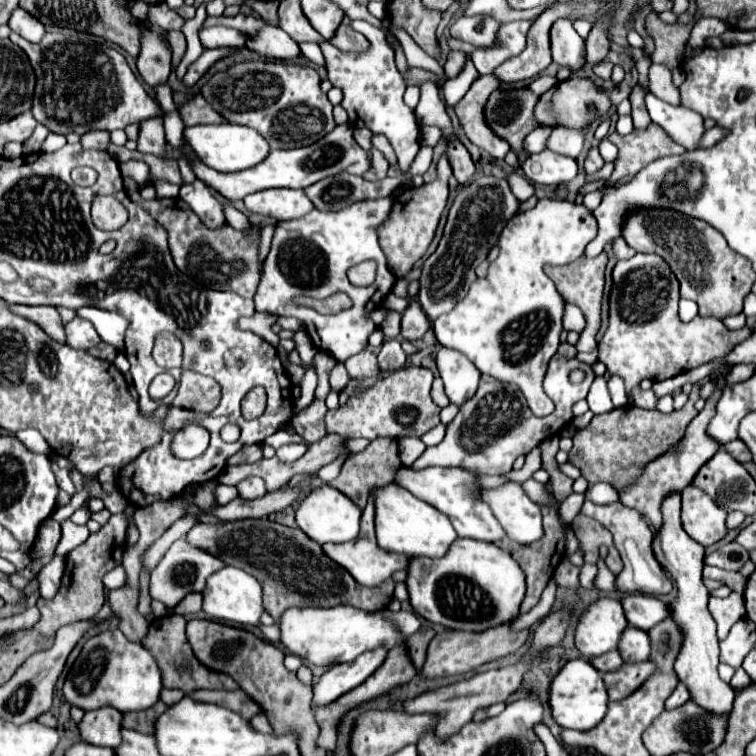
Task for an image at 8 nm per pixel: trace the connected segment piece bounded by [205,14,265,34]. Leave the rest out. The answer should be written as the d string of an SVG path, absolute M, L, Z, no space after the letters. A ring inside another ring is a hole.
M237 14L233 18L227 18L227 16L219 16L219 18L207 16L205 26L217 26L217 24L225 24L225 26L237 28L243 34L255 34L255 32L259 32L265 26L263 20L257 20L257 18L251 18L251 16L243 16L243 14Z

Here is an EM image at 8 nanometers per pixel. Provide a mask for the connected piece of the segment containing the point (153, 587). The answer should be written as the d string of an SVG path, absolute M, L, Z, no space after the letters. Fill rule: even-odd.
M183 538L173 542L171 548L167 550L165 558L155 566L155 570L151 572L151 584L149 584L149 594L151 598L155 600L161 600L167 608L175 608L185 594L189 592L201 592L205 588L205 580L219 568L223 568L225 564L207 554L205 550L199 550L199 548L193 548L191 544L187 544Z

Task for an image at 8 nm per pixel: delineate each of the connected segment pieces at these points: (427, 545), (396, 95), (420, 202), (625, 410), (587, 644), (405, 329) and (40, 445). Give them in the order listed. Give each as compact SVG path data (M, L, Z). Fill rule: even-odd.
M387 484L379 486L373 492L369 492L375 502L375 532L377 532L377 544L387 552L399 552L407 556L429 556L439 558L447 552L451 542L457 538L457 532L453 530L449 518L433 508L431 504L415 498L409 490Z
M353 20L351 26L357 28L357 32L361 32L363 36L367 36L369 50L341 52L331 42L319 42L321 52L325 56L327 78L333 86L343 90L341 106L349 114L349 124L353 128L365 126L373 134L383 134L391 142L391 146L399 158L399 168L405 174L411 168L411 162L415 160L415 156L421 148L419 124L415 120L415 112L403 102L405 82L395 66L395 56L385 40L385 32L363 20Z
M445 154L439 160L437 174L439 176L433 182L427 182L427 184L423 184L419 188L407 188L403 192L399 192L395 202L393 202L393 210L389 212L389 218L377 228L379 246L385 252L389 268L391 268L391 272L395 276L407 274L415 266L415 262L427 252L427 248L429 248L429 244L431 244L431 240L435 236L441 212L447 206L447 196L449 196L447 180L451 176L451 166L449 166Z
M699 384L693 386L687 404L681 410L671 414L661 414L657 410L643 410L633 404L615 408L607 414L593 416L587 428L577 430L573 436L573 448L569 450L569 460L575 468L579 468L581 476L591 484L607 482L613 488L629 486L637 474L641 474L641 466L647 466L657 456L665 454L675 442L679 442L685 434L689 422L697 416L693 404L699 398Z
M599 598L591 602L579 616L575 626L575 646L581 654L599 656L617 650L623 630L629 626L621 602L613 598Z
M409 300L409 306L401 314L401 338L415 342L421 340L423 334L429 330L429 320L423 314L421 306L417 300Z
M31 428L21 430L21 432L17 432L17 438L19 438L19 440L25 444L25 448L29 448L31 452L37 452L37 454L51 454L49 444L45 442L45 438L43 438L37 430L31 430Z

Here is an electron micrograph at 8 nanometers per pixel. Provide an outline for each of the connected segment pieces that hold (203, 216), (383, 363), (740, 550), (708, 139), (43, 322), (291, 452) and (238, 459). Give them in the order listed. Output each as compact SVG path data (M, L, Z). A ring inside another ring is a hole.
M195 180L193 184L181 186L179 198L183 198L193 208L193 212L199 216L199 220L205 226L209 226L209 230L215 230L217 226L227 224L221 202L215 200L215 196L209 192L209 188L203 182Z
M385 342L381 352L379 352L379 368L381 372L387 372L387 370L399 370L405 366L405 352L401 348L401 342Z
M729 542L729 544L721 546L717 552L709 554L705 558L705 564L711 564L711 566L723 568L723 570L741 570L747 560L749 560L749 552L743 546Z
M715 126L715 128L707 130L707 132L703 134L703 138L701 138L701 148L711 148L711 146L715 146L717 142L721 142L721 138L723 138L725 134L729 134L729 130L725 130L725 128L721 128L721 126Z
M11 304L9 310L13 310L13 314L21 314L23 318L29 318L37 326L41 326L45 330L45 334L49 334L49 338L53 338L57 342L65 342L65 330L63 330L61 316L59 316L57 308L53 308L53 306Z
M291 443L289 445L283 445L276 451L276 456L281 462L293 462L293 460L299 459L307 451L307 447Z
M253 444L253 446L243 446L241 452L237 452L233 458L229 458L229 464L251 464L263 458L261 446Z

